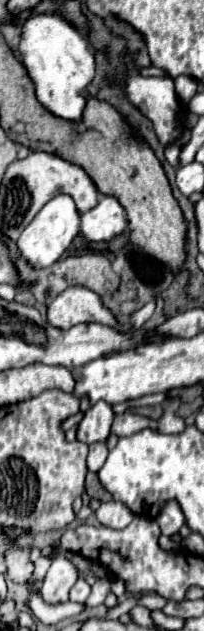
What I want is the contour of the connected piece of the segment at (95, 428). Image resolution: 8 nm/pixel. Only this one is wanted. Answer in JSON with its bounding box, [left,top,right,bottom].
[77,403,113,443]

